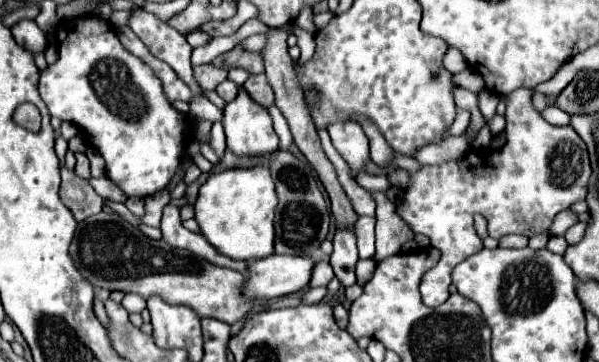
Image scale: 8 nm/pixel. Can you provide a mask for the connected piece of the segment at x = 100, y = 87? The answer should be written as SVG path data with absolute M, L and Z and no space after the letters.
M77 17L57 27L57 41L59 41L59 59L57 63L41 71L39 79L39 93L51 117L71 121L87 137L93 137L87 141L105 159L105 175L127 197L147 197L165 189L183 161L195 121L189 115L183 115L177 109L173 109L173 105L163 93L161 79L155 77L149 65L145 65L139 57L131 55L119 43L117 33L109 23L97 17Z

